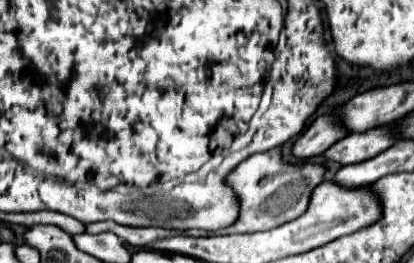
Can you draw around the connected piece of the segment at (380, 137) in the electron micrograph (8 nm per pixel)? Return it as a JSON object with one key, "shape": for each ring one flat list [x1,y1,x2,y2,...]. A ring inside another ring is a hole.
{"shape":[[378,127,374,131,366,133,352,133,338,143,334,143,328,151,324,151,324,159,336,161,338,165,352,165,366,159,372,159,374,155,382,153,394,143,394,135,388,133,388,127]]}

